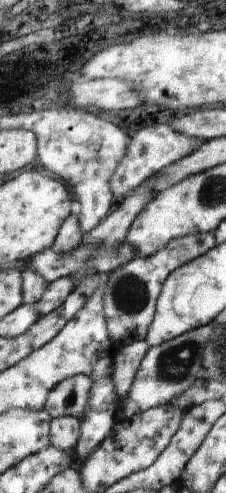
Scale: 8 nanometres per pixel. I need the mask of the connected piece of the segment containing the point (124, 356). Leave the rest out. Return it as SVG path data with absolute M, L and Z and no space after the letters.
M139 340L135 343L125 345L116 353L114 382L117 386L119 399L125 404L126 399L132 392L132 387L145 357L152 348L147 340Z

